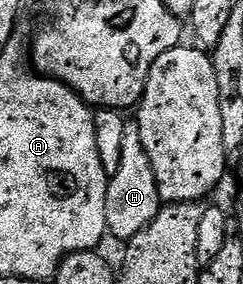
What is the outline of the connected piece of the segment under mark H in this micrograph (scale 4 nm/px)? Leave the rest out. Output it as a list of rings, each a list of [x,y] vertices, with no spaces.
[[[128,121],[123,134],[121,148],[121,165],[117,173],[107,180],[107,196],[105,197],[105,221],[110,238],[126,241],[137,237],[141,229],[145,229],[157,217],[161,200],[157,193],[157,177],[153,177],[153,165],[149,161],[149,153],[145,153],[145,145],[141,145],[141,133],[138,122]]]

